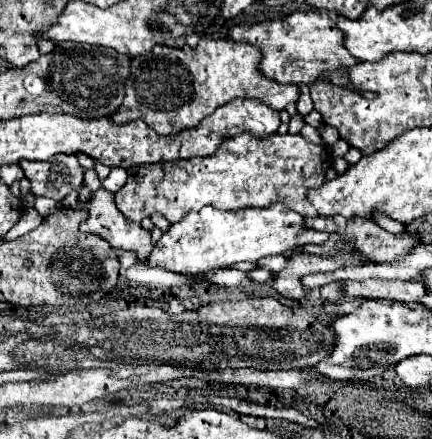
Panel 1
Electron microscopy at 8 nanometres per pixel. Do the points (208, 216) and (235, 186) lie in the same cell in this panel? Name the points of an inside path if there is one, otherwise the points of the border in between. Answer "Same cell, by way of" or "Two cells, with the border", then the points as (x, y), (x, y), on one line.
Two cells, with the border (172, 224), (184, 219), (191, 211), (199, 212), (206, 206), (213, 206), (218, 210), (230, 212), (237, 212), (248, 208), (269, 207)

